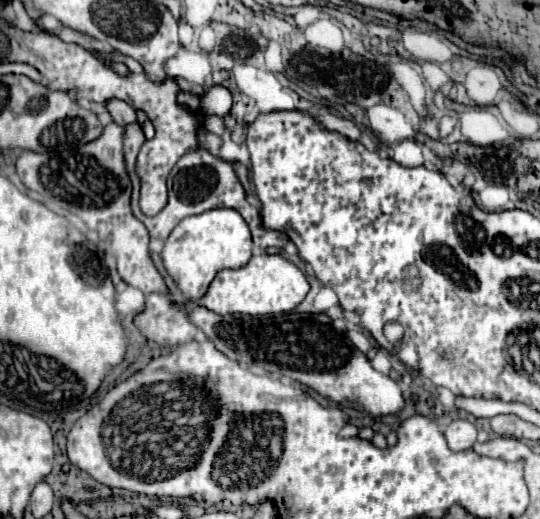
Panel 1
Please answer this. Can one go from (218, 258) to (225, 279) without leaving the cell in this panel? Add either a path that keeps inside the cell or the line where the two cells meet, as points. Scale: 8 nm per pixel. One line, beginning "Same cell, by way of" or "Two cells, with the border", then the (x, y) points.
Two cells, with the border (197, 302), (204, 296), (208, 286), (220, 270), (242, 268), (242, 266), (248, 264), (255, 251)

